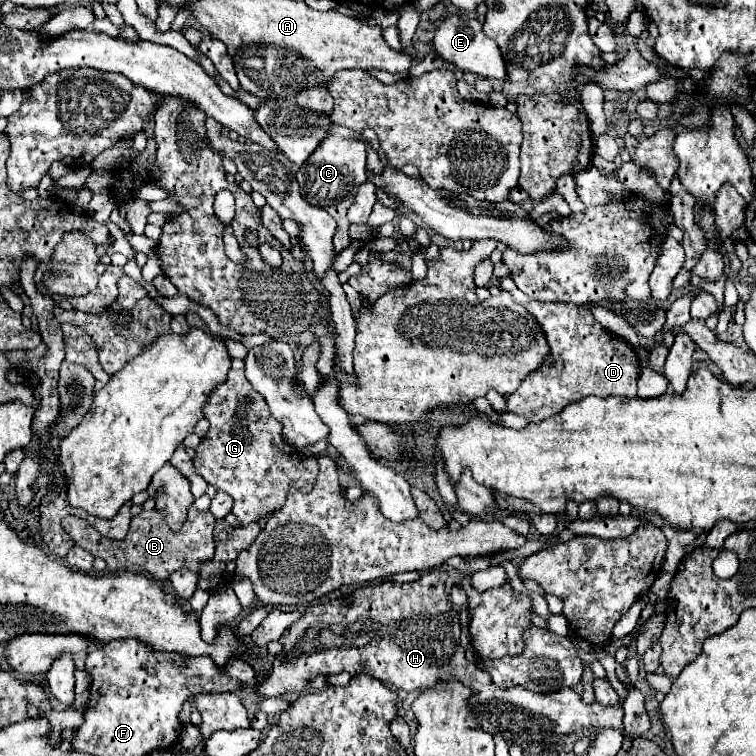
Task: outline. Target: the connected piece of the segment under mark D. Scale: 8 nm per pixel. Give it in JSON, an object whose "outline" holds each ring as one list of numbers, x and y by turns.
{"outline":[[511,277,501,279,501,289,509,291,519,305,523,305,527,311,531,311,531,315,535,315,551,347,549,359,555,361,555,365,545,365,535,375,529,375,515,393,505,397,507,409,511,413,517,413,531,423,541,423,561,413,565,405,573,401,581,401,587,395,635,397,637,377,641,371,635,349,623,339,607,333,601,327,601,323,595,321,593,313,587,307,527,299,527,295,517,289]]}

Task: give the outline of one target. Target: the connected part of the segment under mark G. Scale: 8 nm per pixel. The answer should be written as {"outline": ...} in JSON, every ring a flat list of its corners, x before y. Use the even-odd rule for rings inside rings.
{"outline":[[229,371,229,379,209,397,205,417,209,421,209,433,195,449,193,467,207,483,233,497,233,513,241,525,259,521,281,509,291,487,299,487,299,491,313,489,319,463,303,457,283,441,281,423,271,415,265,399,247,383,243,371]]}

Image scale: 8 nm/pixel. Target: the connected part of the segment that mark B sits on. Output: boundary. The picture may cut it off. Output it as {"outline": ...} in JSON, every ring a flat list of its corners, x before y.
{"outline":[[195,507,189,509,187,521,183,523,183,529,173,533,169,525,165,523,163,515,153,509,153,511,141,511,131,519,131,529,123,541,113,541,109,537,103,537,97,529,93,529,85,519,77,515,67,515,61,519,61,527,69,533,69,537,87,549,93,557,99,557,107,563,111,573,119,571,133,571,133,567,157,581,169,579,169,575,177,569,191,569,199,571,199,565,207,559,213,557,215,553,215,541,213,541,213,527,215,527,215,517,211,511,197,511]]}

